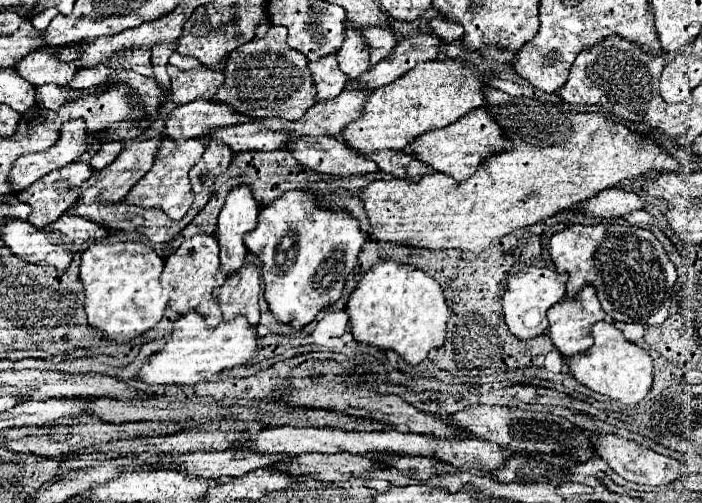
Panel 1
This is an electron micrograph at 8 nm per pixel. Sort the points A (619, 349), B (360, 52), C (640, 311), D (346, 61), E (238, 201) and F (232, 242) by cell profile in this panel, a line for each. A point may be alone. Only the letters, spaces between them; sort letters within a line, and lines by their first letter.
A
B D
C
E F

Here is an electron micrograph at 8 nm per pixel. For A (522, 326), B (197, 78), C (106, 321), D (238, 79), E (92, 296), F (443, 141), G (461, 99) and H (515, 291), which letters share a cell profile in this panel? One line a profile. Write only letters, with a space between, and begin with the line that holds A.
A H
B
C E
D
F
G

